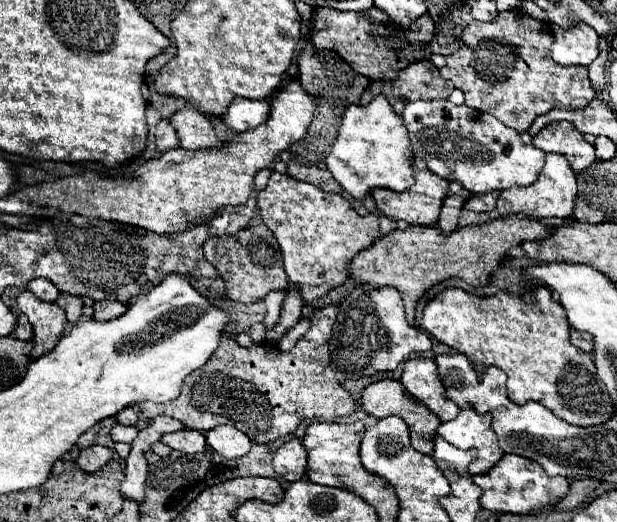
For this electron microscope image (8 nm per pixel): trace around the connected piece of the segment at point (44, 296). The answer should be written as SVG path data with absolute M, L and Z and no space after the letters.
M32 279L28 285L26 285L28 291L32 291L40 301L56 301L56 297L60 295L60 291L48 281L48 279Z

